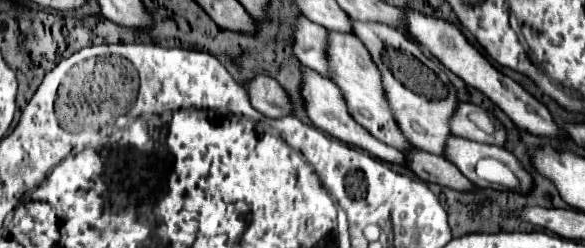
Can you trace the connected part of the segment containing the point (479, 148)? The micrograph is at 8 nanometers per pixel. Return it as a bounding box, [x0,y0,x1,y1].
[445,137,533,193]

